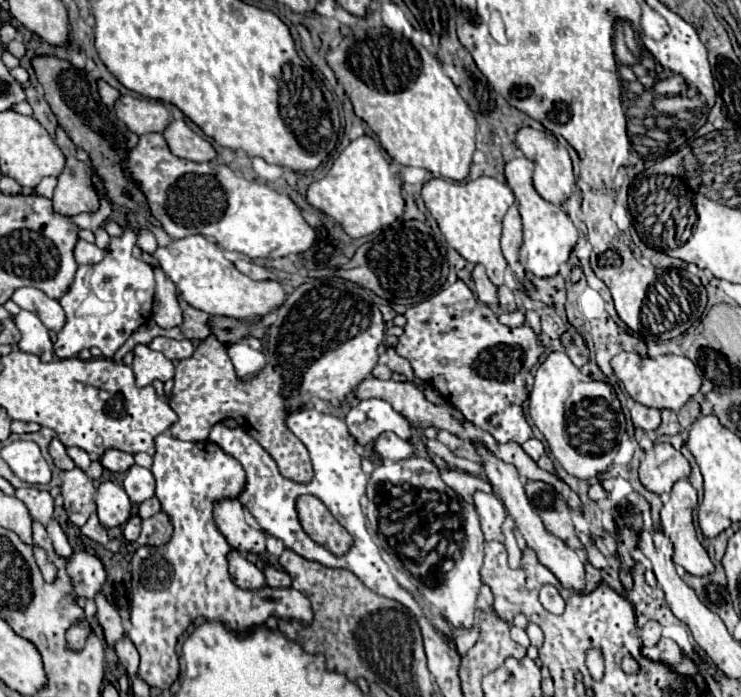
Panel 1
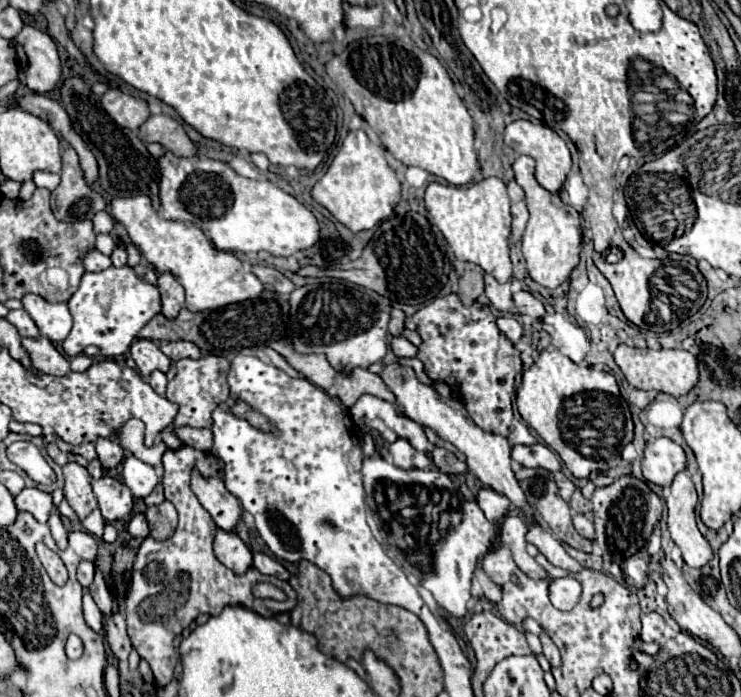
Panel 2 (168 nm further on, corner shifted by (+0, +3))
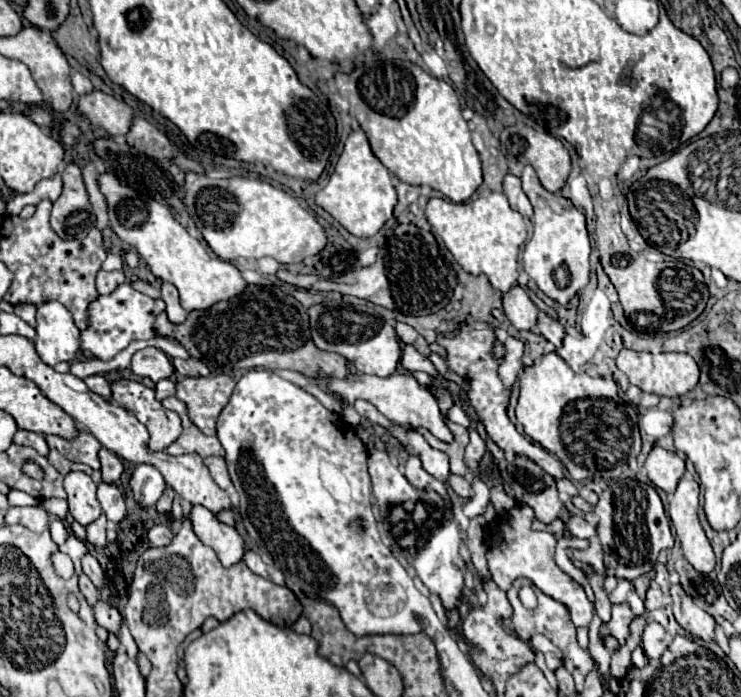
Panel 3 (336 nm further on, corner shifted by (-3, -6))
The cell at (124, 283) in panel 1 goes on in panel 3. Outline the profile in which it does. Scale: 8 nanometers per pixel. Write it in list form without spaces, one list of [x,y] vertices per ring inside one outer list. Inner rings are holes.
[[[129,282],[121,284],[113,294],[99,296],[89,306],[89,326],[81,330],[81,350],[91,350],[95,358],[111,360],[133,340],[151,340],[157,338],[153,328],[155,316],[165,310],[163,300],[153,300],[137,292]]]

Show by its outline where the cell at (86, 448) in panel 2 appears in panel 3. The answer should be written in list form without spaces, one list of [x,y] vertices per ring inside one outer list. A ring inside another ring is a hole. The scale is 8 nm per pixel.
[[[79,430],[79,434],[73,440],[65,440],[61,436],[45,436],[45,440],[51,448],[57,448],[71,462],[87,464],[93,470],[101,468],[99,458],[97,458],[97,452],[101,450],[101,444],[93,434],[89,434],[85,430]]]

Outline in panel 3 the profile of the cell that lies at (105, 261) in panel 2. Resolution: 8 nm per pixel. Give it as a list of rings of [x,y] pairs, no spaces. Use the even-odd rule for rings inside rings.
[[[101,270],[97,274],[97,290],[99,290],[99,294],[111,294],[123,282],[125,282],[123,272],[105,272],[105,270]]]

